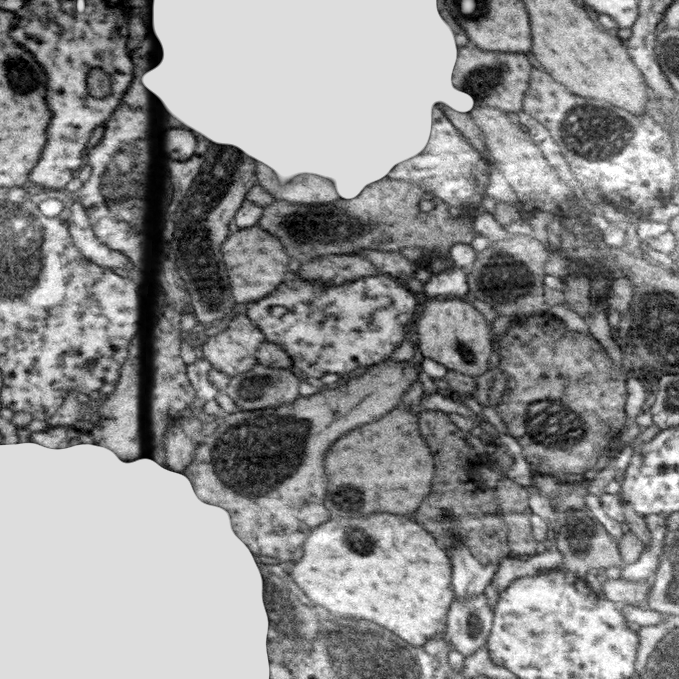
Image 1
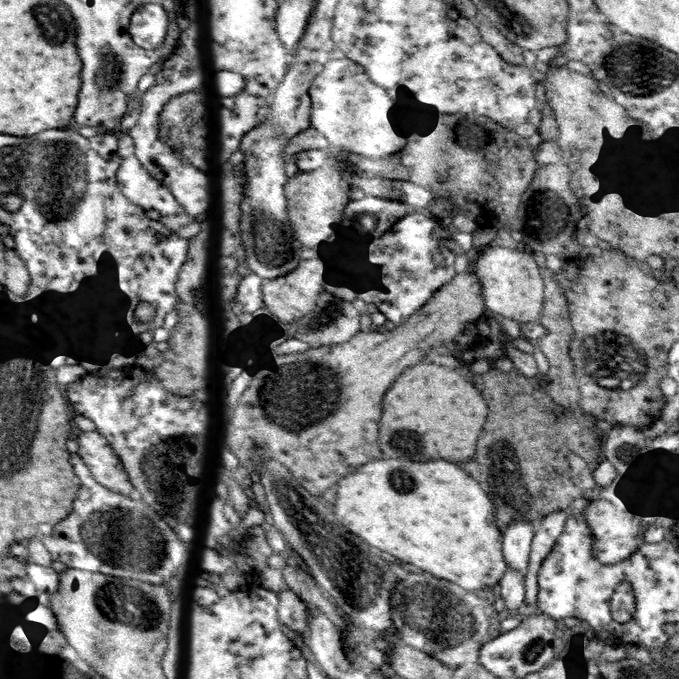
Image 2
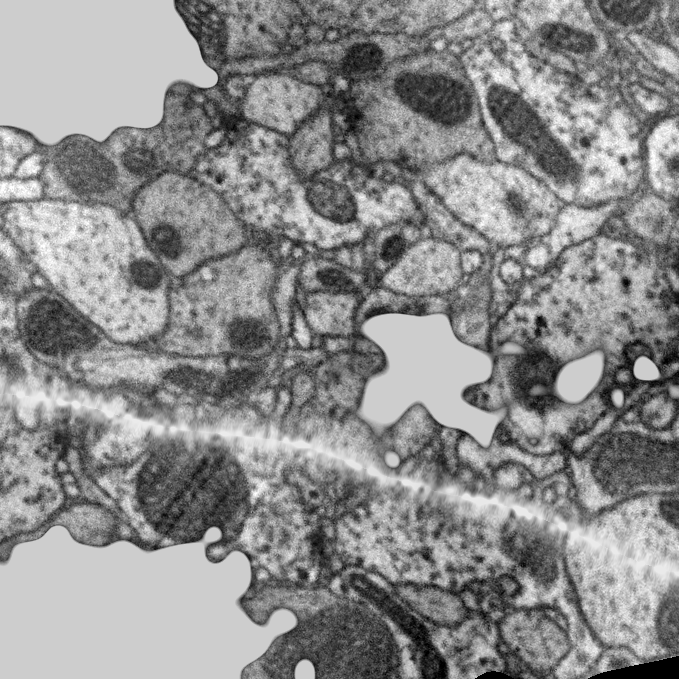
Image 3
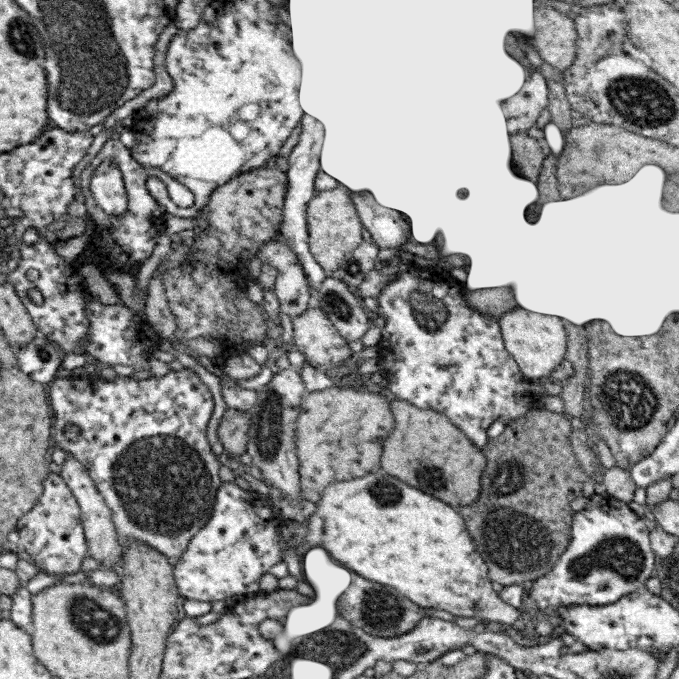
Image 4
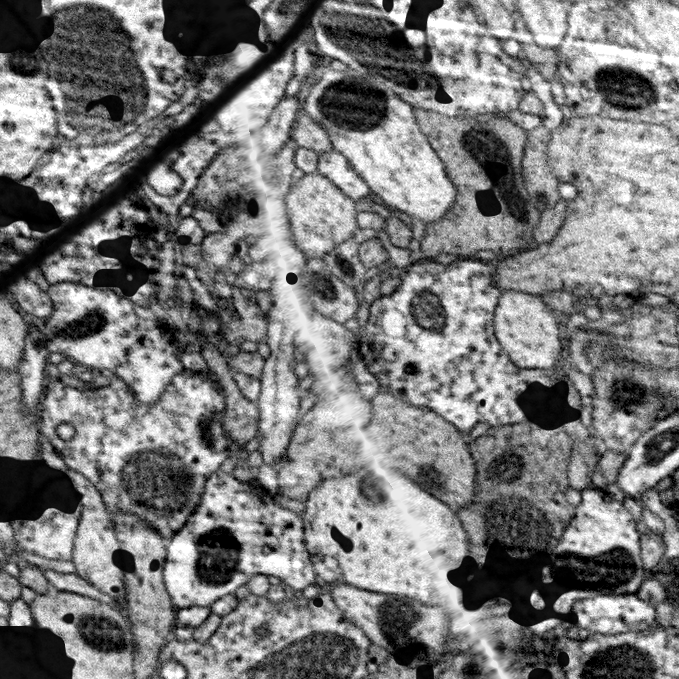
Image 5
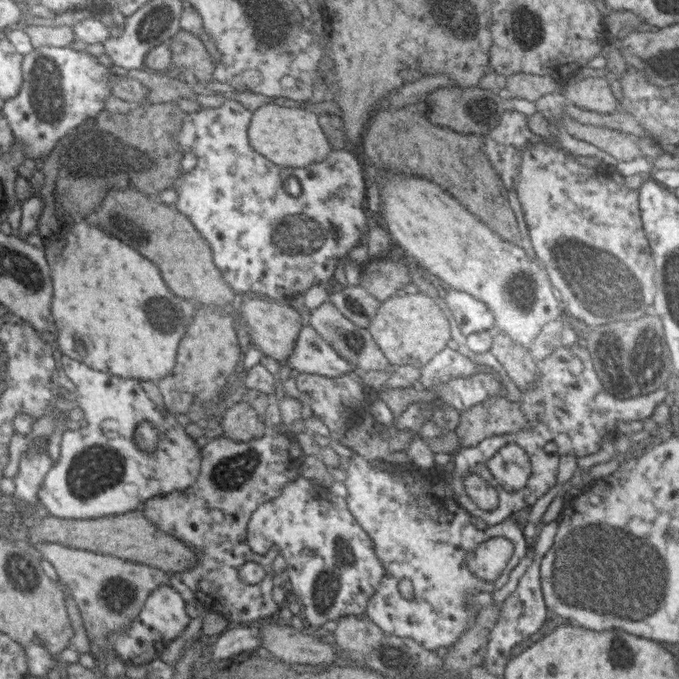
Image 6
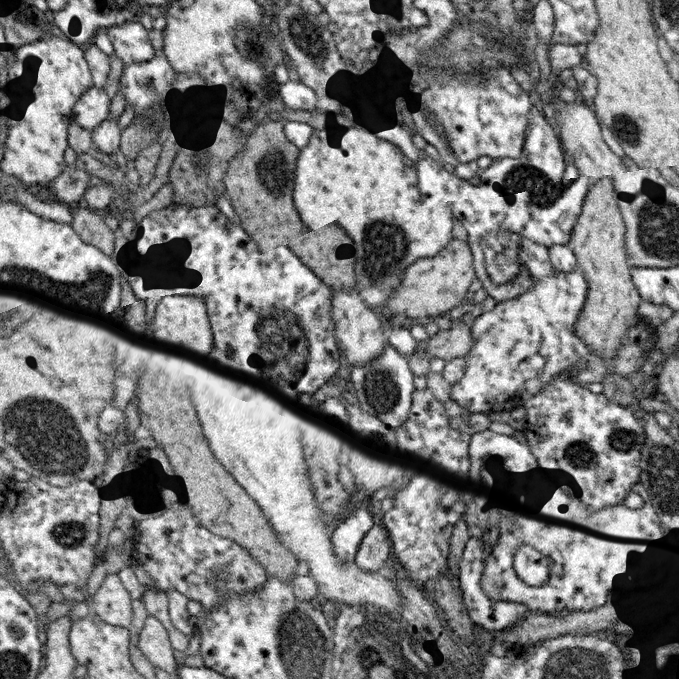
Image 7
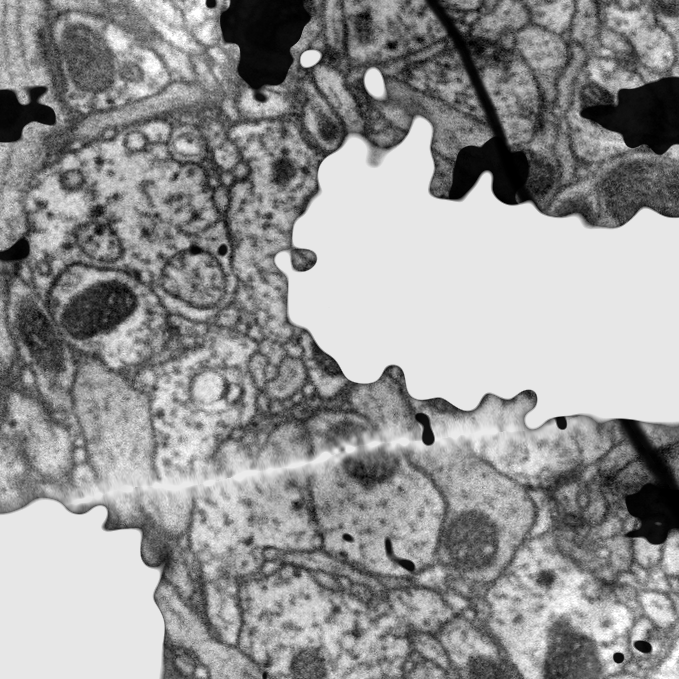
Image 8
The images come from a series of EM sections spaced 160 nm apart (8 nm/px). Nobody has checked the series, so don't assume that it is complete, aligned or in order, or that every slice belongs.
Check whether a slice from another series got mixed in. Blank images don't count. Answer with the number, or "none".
none

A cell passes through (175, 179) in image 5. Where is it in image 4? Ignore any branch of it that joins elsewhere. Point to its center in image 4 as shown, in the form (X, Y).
(130, 238)

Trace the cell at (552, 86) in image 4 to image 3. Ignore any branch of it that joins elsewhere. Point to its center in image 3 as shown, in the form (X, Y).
(475, 23)

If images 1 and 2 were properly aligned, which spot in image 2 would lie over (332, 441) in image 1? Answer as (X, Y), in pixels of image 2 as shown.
(386, 382)

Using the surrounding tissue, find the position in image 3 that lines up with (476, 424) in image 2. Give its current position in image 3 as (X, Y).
(172, 183)

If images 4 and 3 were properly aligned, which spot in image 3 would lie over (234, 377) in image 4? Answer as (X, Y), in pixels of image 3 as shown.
(302, 400)

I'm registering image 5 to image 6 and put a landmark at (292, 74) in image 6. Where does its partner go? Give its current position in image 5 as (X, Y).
(588, 326)

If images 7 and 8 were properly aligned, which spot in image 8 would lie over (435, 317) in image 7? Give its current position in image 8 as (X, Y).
(290, 414)

